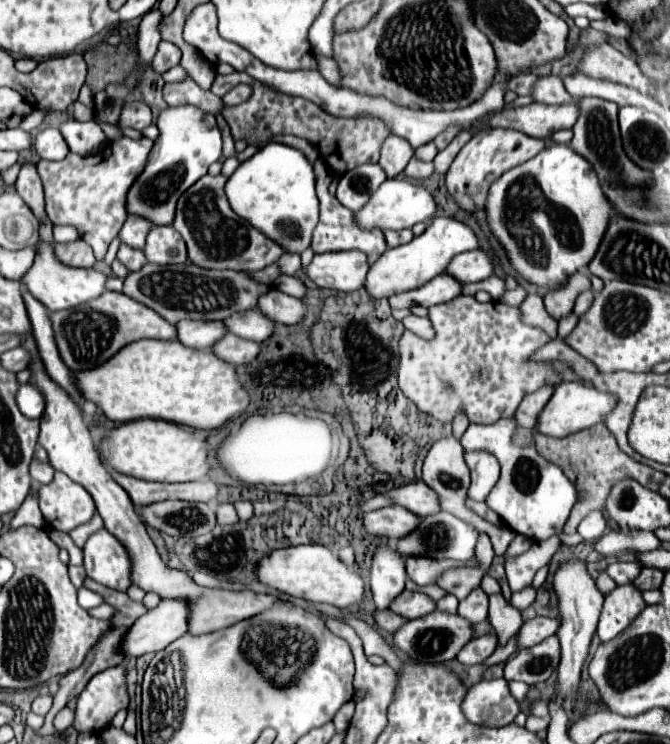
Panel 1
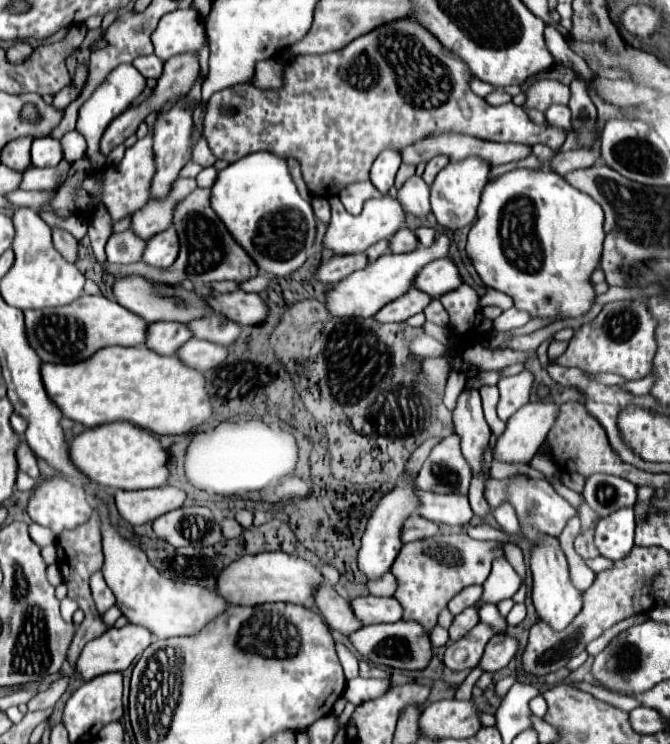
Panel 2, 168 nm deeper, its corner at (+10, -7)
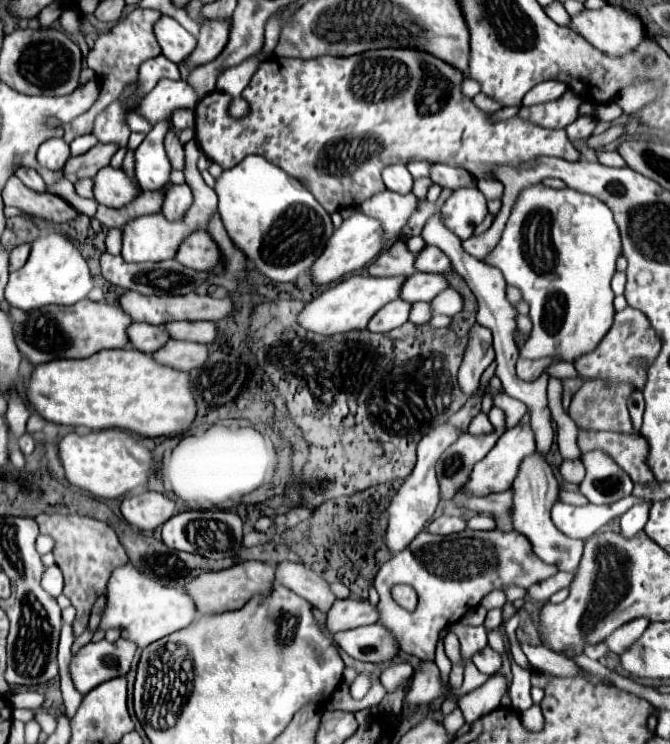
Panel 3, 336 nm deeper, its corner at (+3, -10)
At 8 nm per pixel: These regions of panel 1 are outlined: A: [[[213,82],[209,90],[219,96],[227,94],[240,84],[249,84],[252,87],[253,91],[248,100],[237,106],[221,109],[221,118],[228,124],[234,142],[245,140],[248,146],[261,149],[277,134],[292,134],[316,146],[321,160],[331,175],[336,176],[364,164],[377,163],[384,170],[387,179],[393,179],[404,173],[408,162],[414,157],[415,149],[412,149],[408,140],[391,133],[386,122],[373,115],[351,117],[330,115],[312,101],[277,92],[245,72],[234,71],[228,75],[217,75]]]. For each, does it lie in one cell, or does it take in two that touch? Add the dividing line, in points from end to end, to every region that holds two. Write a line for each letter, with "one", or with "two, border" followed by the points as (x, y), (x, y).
A: two, border (391, 134), (382, 142), (377, 162)

